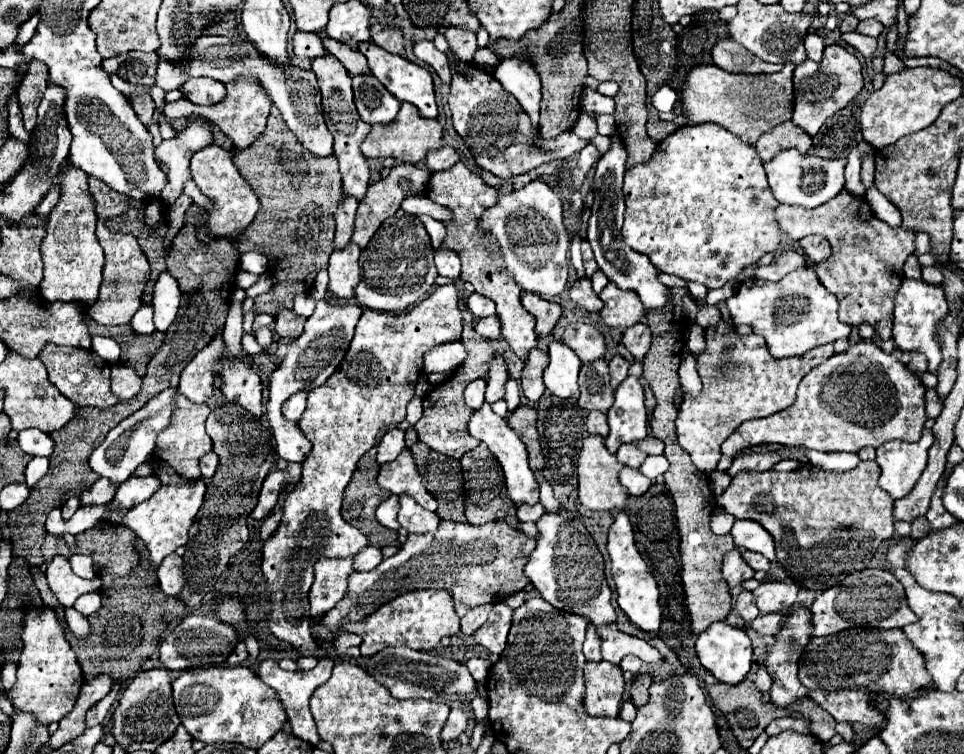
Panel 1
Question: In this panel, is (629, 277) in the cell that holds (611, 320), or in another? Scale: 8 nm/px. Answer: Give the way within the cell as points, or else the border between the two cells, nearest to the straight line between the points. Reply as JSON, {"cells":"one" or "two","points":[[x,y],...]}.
{"cells":"two","points":[[611,282],[616,284],[617,288],[636,293],[646,311]]}

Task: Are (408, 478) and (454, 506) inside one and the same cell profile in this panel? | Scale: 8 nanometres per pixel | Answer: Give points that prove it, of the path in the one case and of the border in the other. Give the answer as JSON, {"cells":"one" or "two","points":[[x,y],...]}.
{"cells":"two","points":[[410,449],[414,463],[416,463],[418,468],[418,473],[422,478],[422,485],[437,501],[436,512]]}

